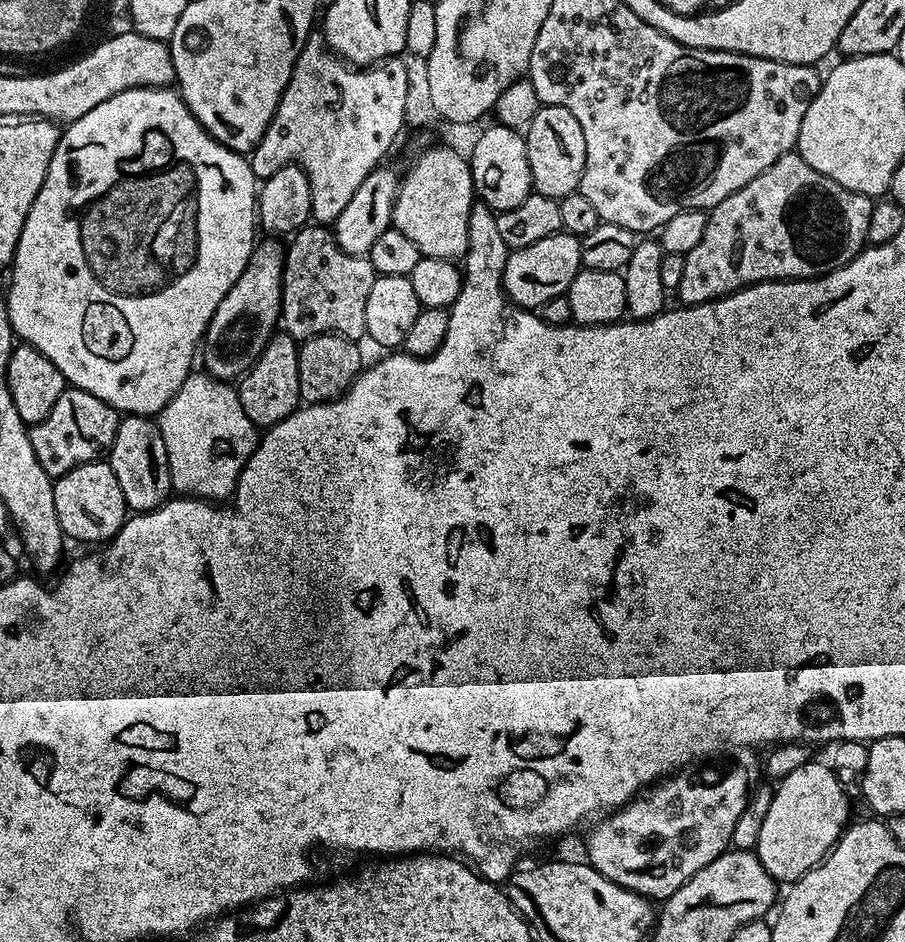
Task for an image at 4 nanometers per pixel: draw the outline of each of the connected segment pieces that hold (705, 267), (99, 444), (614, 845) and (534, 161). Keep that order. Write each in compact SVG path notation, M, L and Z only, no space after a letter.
M795 150L787 152L785 156L778 158L778 162L774 162L774 166L762 170L762 174L758 174L758 178L746 182L746 186L742 186L742 190L734 190L734 194L730 194L730 198L718 202L718 206L710 209L706 230L702 233L702 242L698 242L698 246L694 246L694 250L690 250L684 256L686 266L682 269L682 282L678 289L679 303L684 306L705 304L711 300L720 300L723 296L729 296L743 288L749 288L752 284L761 284L771 280L809 280L815 276L824 276L828 272L834 271L835 268L846 266L866 247L873 203L873 197L846 190L842 186L838 186L838 182L818 174L818 170L814 170L814 166L806 163L799 152Z
M65 387L58 402L54 402L54 410L28 429L34 458L38 458L42 470L53 478L101 459L111 449L121 419L121 413L102 402L102 398L94 398L94 394L81 388Z
M673 774L651 785L647 790L633 796L627 804L622 805L621 808L617 808L615 812L609 812L603 818L597 819L591 825L591 827L593 826L592 833L588 836L588 856L586 856L586 860L594 870L604 875L610 882L617 883L618 886L634 891L638 895L651 898L653 901L663 902L668 899L670 894L674 894L674 890L678 890L678 886L682 886L687 880L694 878L694 874L698 874L698 870L702 870L702 866L714 862L714 858L718 858L723 852L729 851L731 844L728 843L731 842L732 835L735 834L736 827L739 826L740 819L743 818L744 811L747 808L748 780L744 776L724 776L717 784L695 784L694 781L687 780L684 774Z
M543 105L528 123L523 137L526 146L526 158L530 162L534 191L546 198L559 201L568 195L579 193L582 170L586 170L586 137L582 134L582 126L578 123L578 118L574 118L574 114L570 114L570 110L566 110L566 106Z

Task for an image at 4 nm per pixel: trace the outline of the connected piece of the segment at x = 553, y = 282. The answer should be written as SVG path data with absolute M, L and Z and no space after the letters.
M561 230L534 242L534 246L513 248L504 267L504 292L519 308L538 310L542 302L565 295L568 284L580 273L580 237Z

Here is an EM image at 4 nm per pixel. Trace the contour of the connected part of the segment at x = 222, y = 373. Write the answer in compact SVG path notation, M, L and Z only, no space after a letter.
M264 239L259 241L258 247L248 259L246 270L240 275L238 282L234 282L226 298L218 302L218 310L214 310L212 321L204 331L203 371L216 380L232 382L243 377L277 331L280 318L280 281L284 275L284 265L281 253L275 252L276 244L272 241L275 239Z

